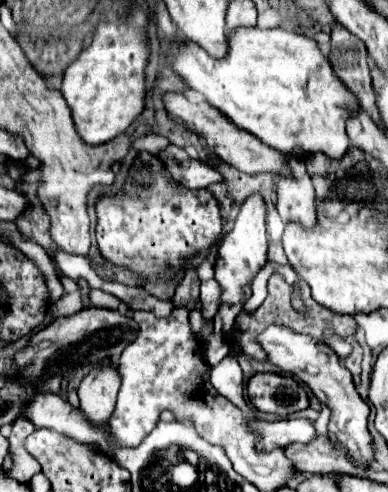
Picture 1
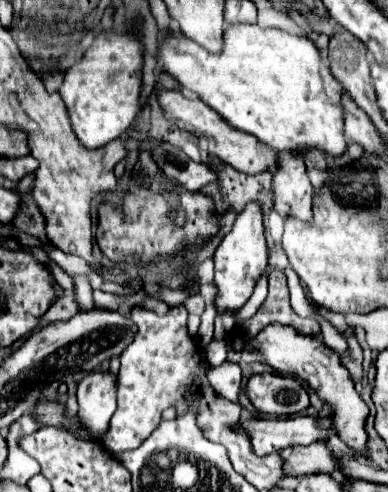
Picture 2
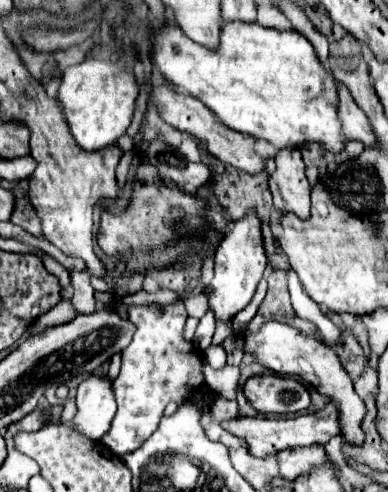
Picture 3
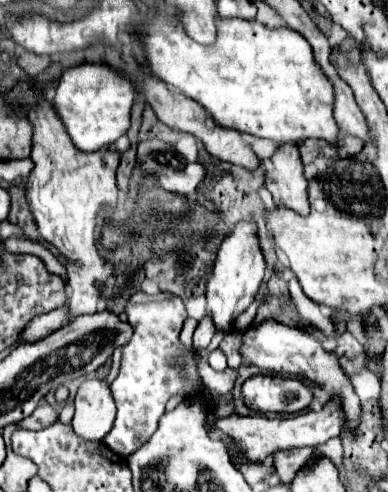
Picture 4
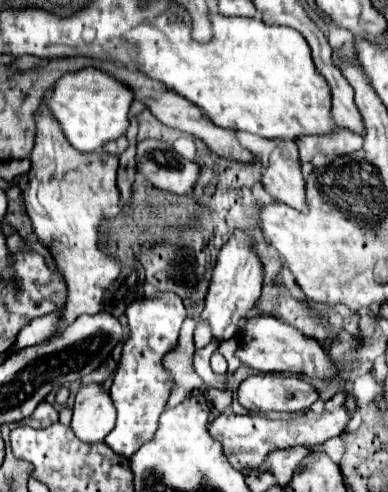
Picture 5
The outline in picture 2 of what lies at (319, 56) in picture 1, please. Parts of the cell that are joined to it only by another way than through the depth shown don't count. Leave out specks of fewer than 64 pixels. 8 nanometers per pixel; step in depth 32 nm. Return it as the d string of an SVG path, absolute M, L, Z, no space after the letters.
M234 24L224 30L222 52L210 54L200 44L192 42L180 32L170 32L158 48L158 62L162 70L174 78L182 88L196 92L224 122L232 128L248 132L258 140L270 144L274 150L302 152L312 146L326 150L328 154L342 154L346 150L346 138L342 130L342 84L334 80L330 68L320 58L316 46L306 36L288 34L284 30L260 28L258 24Z

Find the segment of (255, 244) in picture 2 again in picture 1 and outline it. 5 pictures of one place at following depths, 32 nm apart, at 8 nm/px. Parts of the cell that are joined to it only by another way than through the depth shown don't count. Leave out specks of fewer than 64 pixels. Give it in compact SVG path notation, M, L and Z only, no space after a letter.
M260 194L250 196L244 206L238 212L234 228L222 238L218 246L218 258L216 258L216 282L222 288L220 302L226 304L238 304L244 298L244 288L252 284L252 278L266 266L268 258L268 244L266 244L266 202Z

